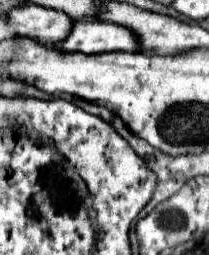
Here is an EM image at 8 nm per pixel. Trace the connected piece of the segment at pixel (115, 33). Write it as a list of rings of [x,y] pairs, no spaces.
[[[74,20],[72,32],[66,40],[54,44],[60,52],[82,52],[82,54],[102,54],[102,52],[136,52],[140,50],[138,38],[124,26],[106,24],[96,20]]]

